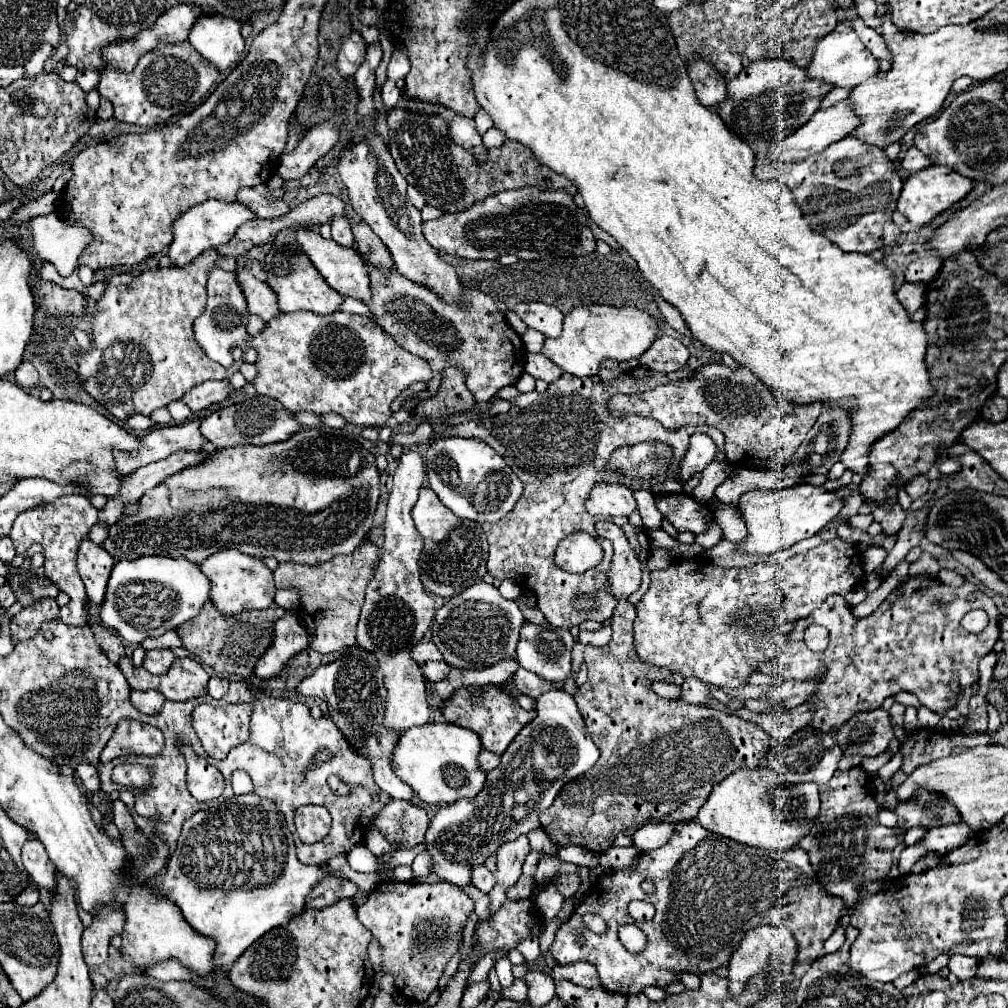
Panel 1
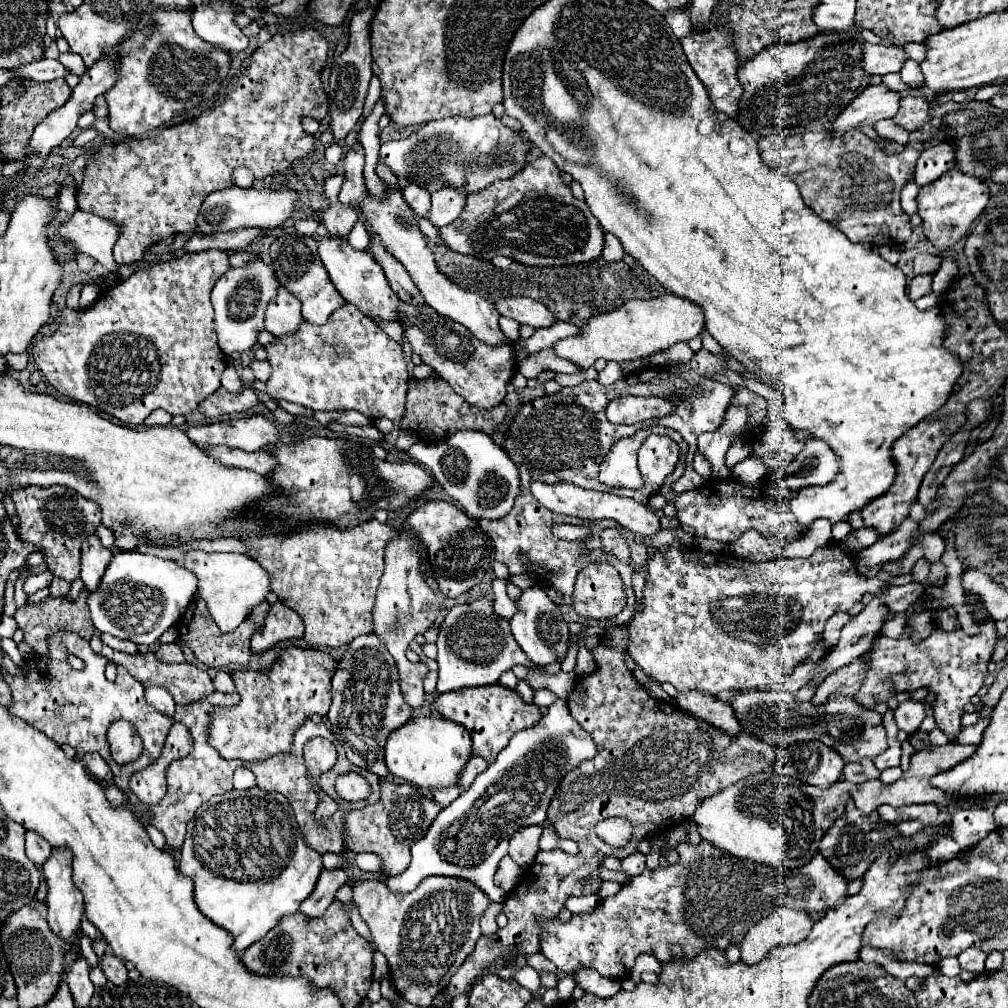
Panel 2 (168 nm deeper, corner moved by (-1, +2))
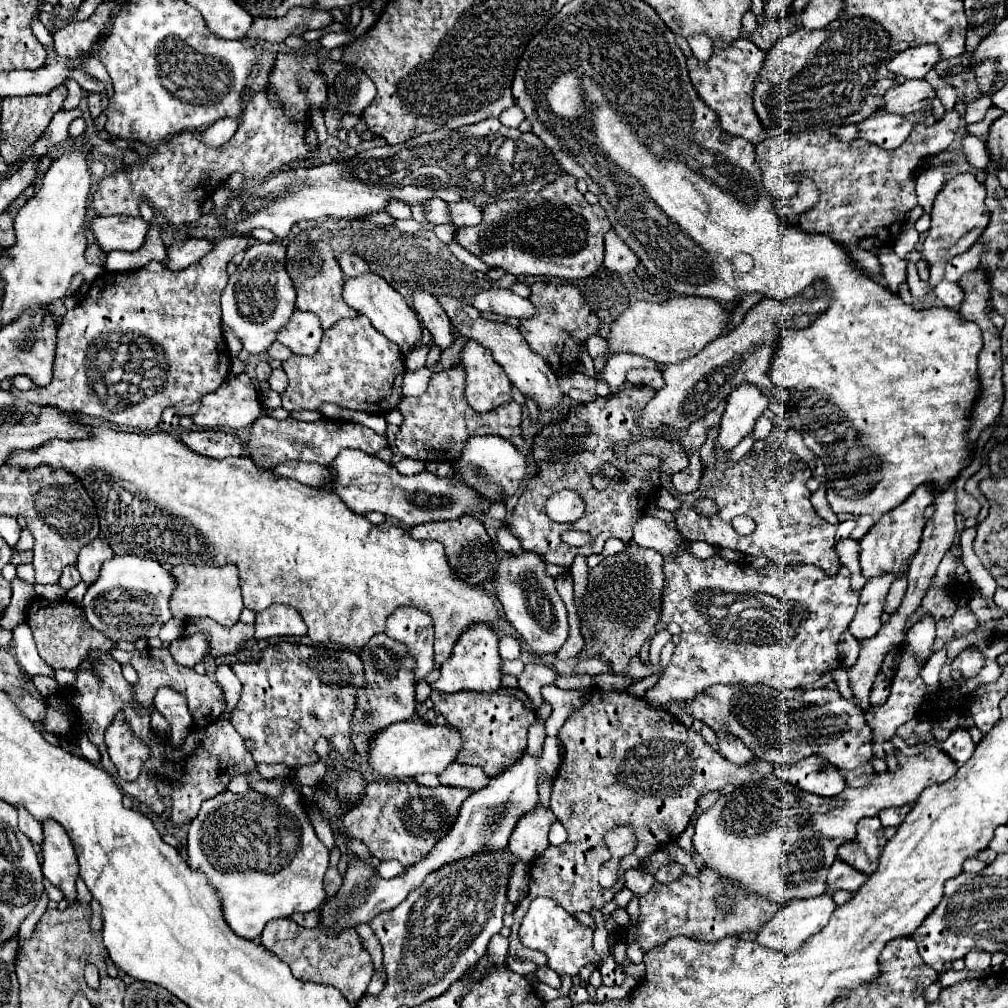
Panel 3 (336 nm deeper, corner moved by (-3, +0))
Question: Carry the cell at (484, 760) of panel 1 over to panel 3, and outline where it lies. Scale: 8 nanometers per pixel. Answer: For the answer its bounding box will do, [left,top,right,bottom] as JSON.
[438,762,488,790]

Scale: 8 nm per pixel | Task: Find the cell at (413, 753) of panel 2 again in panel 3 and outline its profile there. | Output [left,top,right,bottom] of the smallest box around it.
[370,722,462,780]

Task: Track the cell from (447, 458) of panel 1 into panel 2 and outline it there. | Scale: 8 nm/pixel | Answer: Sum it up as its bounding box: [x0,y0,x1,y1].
[406,430,520,520]

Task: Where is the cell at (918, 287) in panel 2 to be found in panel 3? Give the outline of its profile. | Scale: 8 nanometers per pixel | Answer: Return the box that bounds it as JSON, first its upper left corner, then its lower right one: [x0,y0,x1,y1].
[920,172,990,288]

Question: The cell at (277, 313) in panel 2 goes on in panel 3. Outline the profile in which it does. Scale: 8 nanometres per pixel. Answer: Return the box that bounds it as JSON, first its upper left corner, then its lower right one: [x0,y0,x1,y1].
[278,310,322,356]

